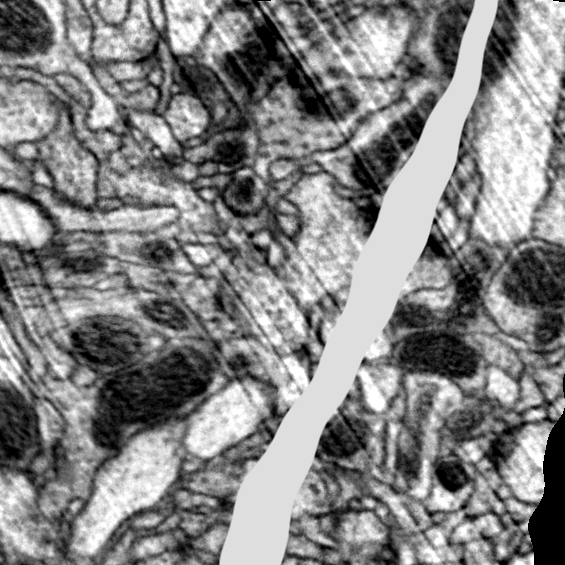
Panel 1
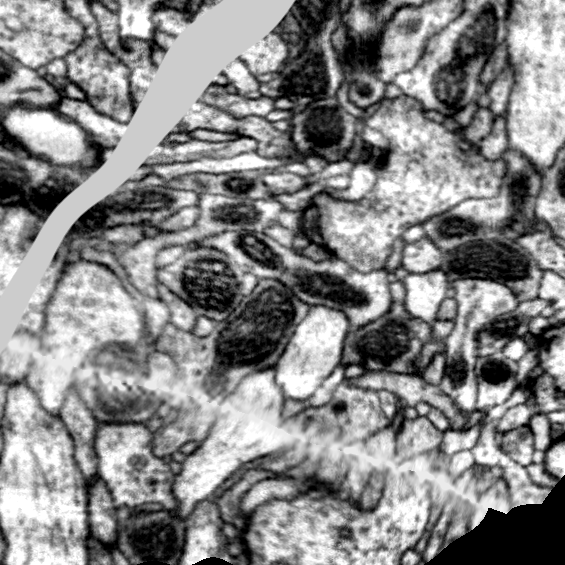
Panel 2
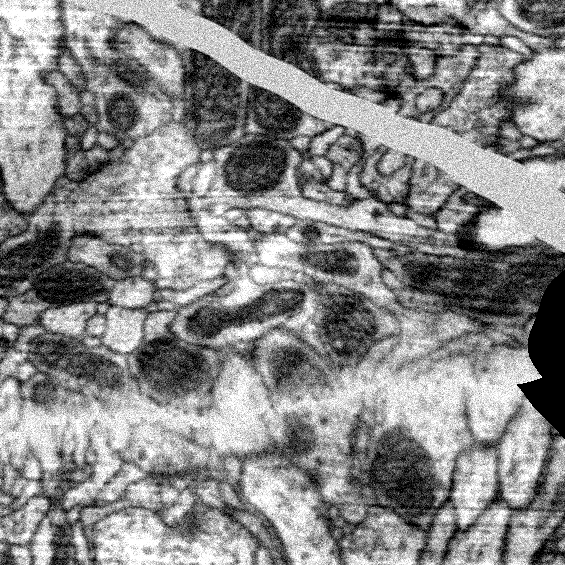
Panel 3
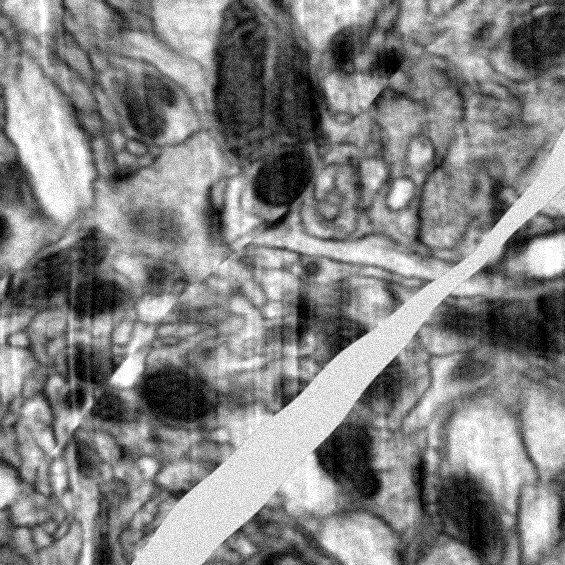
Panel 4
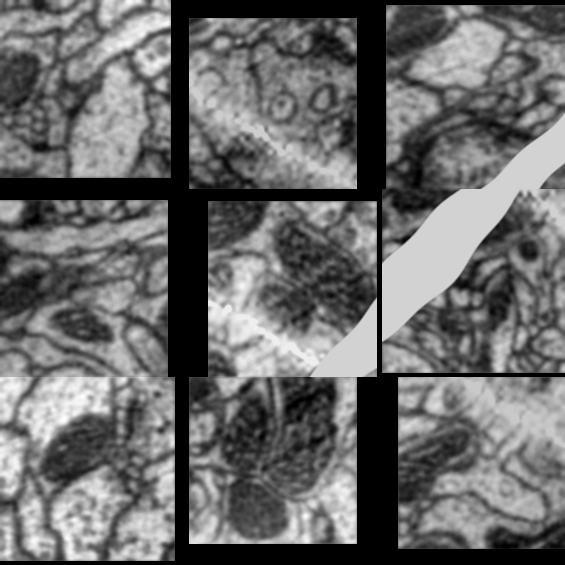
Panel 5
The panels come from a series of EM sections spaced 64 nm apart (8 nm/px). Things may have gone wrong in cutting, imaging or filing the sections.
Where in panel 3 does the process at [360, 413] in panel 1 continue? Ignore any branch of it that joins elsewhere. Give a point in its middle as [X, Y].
[168, 367]

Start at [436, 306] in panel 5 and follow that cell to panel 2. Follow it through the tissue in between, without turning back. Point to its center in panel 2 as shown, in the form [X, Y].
[389, 404]

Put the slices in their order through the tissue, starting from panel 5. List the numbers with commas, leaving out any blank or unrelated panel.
5, 4, 3, 2, 1

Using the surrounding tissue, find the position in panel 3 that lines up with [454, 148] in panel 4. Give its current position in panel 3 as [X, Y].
[462, 92]

